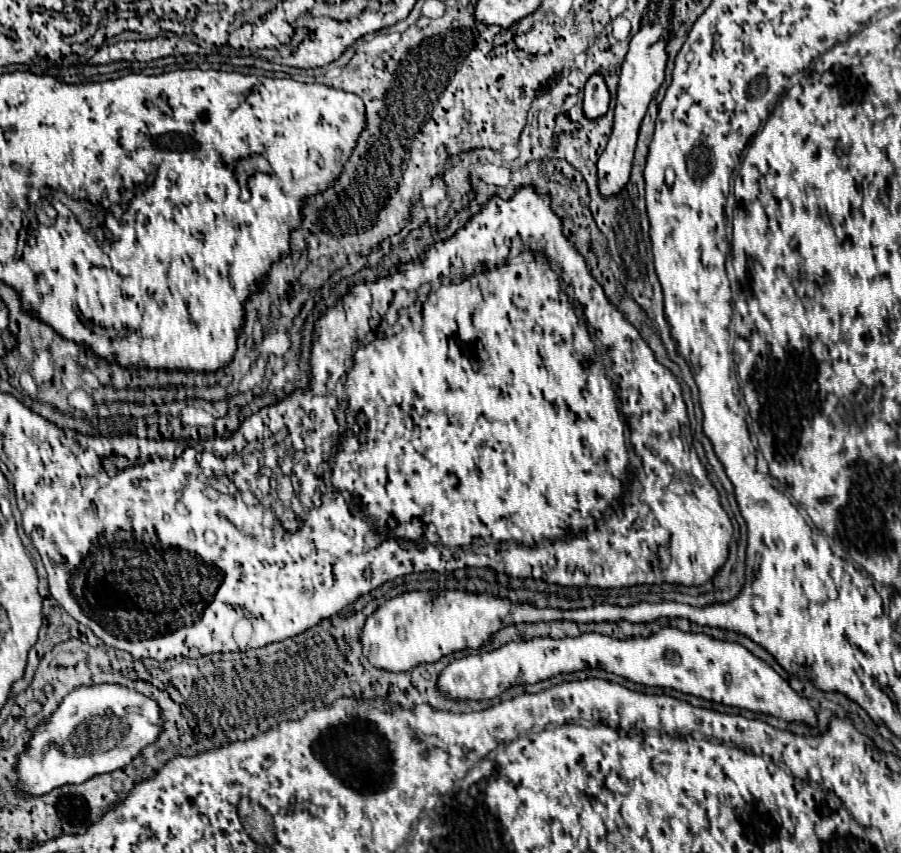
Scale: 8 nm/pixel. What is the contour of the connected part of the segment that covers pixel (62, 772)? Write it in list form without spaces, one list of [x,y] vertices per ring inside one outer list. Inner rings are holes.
[[[118,683],[78,687],[64,697],[56,713],[40,725],[30,739],[26,753],[18,757],[22,791],[44,795],[66,783],[84,783],[86,779],[122,769],[146,745],[162,733],[162,709],[158,703],[134,689]]]

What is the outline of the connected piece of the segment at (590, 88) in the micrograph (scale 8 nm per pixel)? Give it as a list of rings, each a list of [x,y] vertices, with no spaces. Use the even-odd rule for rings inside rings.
[[[600,73],[590,75],[584,87],[584,113],[590,119],[596,119],[608,111],[610,103],[610,91],[606,87],[606,81]]]

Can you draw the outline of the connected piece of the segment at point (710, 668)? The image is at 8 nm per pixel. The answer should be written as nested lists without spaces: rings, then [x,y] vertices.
[[[664,627],[646,639],[632,637],[624,641],[600,633],[584,633],[574,639],[536,637],[530,641],[512,641],[496,651],[454,659],[442,669],[436,687],[446,695],[446,699],[482,701],[498,697],[516,683],[538,683],[558,673],[572,673],[588,667],[600,667],[648,687],[672,687],[708,701],[774,715],[808,727],[818,723],[810,701],[798,695],[766,661],[758,659],[738,643],[720,641],[702,633],[684,633],[676,627]]]

